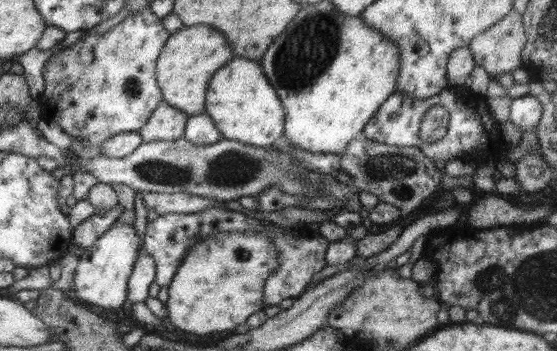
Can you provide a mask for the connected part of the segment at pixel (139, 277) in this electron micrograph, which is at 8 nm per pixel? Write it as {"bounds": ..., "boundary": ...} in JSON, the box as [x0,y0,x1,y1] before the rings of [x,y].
{"bounds":[127,248,157,303],"boundary":[[[143,248],[139,252],[128,281],[127,300],[132,303],[146,302],[157,275],[154,259]]]}

